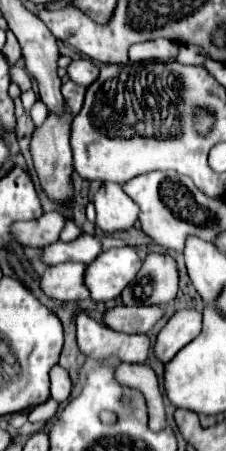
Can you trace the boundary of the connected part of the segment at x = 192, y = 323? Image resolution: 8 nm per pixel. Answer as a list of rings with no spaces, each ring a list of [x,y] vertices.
[[[194,309],[176,311],[156,337],[154,355],[162,363],[168,363],[184,345],[196,339],[202,331],[202,313]]]

